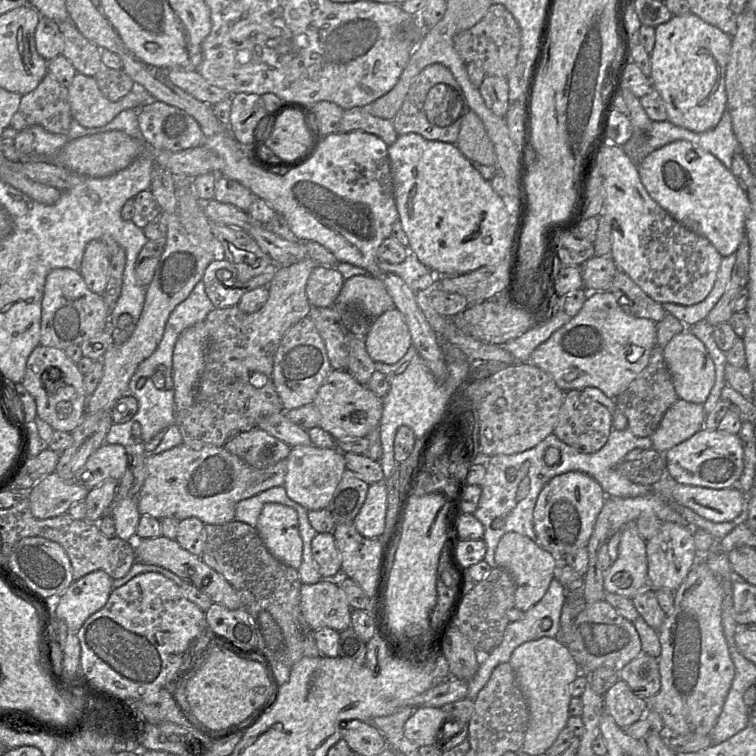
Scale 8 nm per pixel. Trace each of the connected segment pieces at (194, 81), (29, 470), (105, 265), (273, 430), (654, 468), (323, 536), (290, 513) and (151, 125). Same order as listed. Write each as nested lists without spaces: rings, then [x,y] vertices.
[[[170,68],[164,72],[166,72],[167,80],[173,85],[211,106],[223,100],[231,99],[233,96],[227,90],[208,83],[197,71]]]
[[[46,448],[37,456],[30,457],[10,489],[31,489],[41,478],[55,471],[60,454]]]
[[[99,240],[90,241],[85,247],[79,272],[87,287],[103,295],[109,275],[110,257]]]
[[[284,411],[263,417],[257,423],[257,428],[268,432],[290,447],[312,445],[307,430],[291,422]]]
[[[650,448],[643,450],[640,459],[618,463],[615,471],[636,484],[652,485],[660,480],[665,468],[665,452]]]
[[[317,533],[311,545],[322,578],[337,579],[341,575],[341,556],[333,533]]]
[[[266,503],[258,518],[256,529],[275,558],[295,569],[301,566],[303,540],[295,509],[280,503]]]
[[[154,101],[137,110],[137,121],[144,144],[153,150],[179,152],[202,146],[200,125],[179,108]]]

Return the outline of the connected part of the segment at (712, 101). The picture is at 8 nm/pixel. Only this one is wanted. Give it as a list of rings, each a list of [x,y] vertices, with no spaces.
[[[693,13],[674,15],[669,21],[655,27],[655,45],[650,55],[651,81],[661,95],[668,121],[693,132],[713,129],[727,110],[725,72],[731,50],[732,37]]]

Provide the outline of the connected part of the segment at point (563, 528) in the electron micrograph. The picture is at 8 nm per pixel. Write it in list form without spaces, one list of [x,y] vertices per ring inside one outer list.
[[[583,472],[553,477],[540,491],[534,508],[534,530],[538,544],[556,557],[587,547],[606,494],[600,484]]]

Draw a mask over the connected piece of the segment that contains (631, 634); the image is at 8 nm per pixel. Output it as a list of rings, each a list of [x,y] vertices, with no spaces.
[[[601,600],[586,605],[567,627],[560,627],[560,639],[573,656],[581,674],[592,673],[600,667],[611,668],[618,673],[641,653],[641,641],[633,622],[621,616],[607,601]]]

